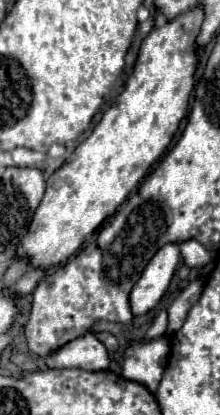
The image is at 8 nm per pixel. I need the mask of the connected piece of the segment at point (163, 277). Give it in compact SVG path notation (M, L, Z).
M166 244L152 256L140 280L134 284L130 292L130 308L134 316L146 314L162 300L162 296L170 286L178 260L180 260L178 244Z

